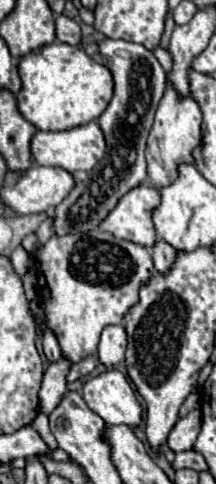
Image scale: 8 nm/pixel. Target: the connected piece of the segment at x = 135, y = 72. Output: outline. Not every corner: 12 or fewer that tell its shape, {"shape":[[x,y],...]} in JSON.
{"shape":[[99,44],[115,80],[107,154],[51,214],[55,236],[97,230],[147,178],[165,70],[143,44]]}

